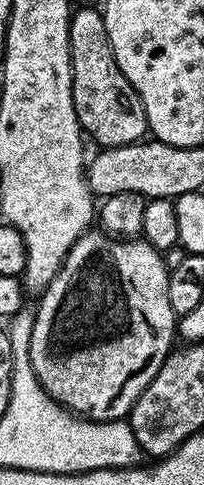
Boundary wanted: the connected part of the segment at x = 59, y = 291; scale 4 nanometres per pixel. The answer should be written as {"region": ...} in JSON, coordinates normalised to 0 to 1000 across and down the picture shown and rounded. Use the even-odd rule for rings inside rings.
{"region":[[[451,470],[407,482],[358,503],[358,511],[319,528],[279,569],[225,594],[211,596],[201,612],[186,616],[191,631],[167,633],[172,666],[162,668],[162,693],[142,701],[142,742],[162,751],[162,767],[201,800],[245,816],[255,825],[289,831],[353,854],[387,856],[392,862],[436,862],[456,870],[574,870],[618,864],[642,852],[652,833],[730,800],[750,775],[809,751],[819,732],[848,720],[848,707],[868,697],[868,652],[848,643],[848,627],[828,627],[828,563],[799,542],[799,524],[755,515],[725,499],[696,495],[569,495],[505,480],[480,470]]]}

